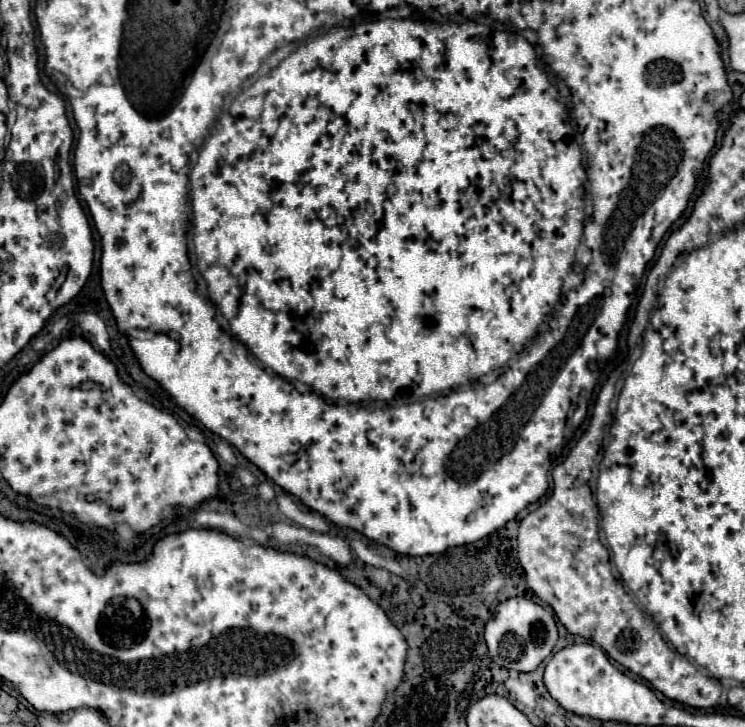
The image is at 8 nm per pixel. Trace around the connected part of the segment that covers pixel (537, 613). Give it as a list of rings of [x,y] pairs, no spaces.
[[[513,597],[497,605],[495,615],[485,625],[485,641],[489,655],[495,663],[513,671],[535,671],[545,657],[551,655],[557,643],[557,623],[551,609],[529,601],[525,597]]]

